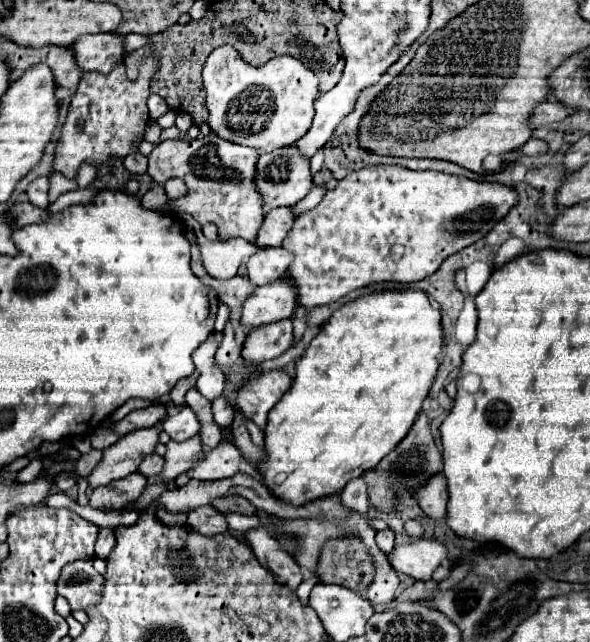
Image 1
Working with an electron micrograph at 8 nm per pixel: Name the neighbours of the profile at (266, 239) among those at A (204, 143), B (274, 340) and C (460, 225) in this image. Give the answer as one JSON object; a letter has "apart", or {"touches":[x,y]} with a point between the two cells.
{"A":{"touches":[259,227]},"B":"apart","C":{"touches":[288,232]}}

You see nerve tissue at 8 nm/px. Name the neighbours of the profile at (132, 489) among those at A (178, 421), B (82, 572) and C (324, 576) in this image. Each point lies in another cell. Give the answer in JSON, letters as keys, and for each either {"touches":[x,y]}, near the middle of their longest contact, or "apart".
{"A":"apart","B":"apart","C":"apart"}

